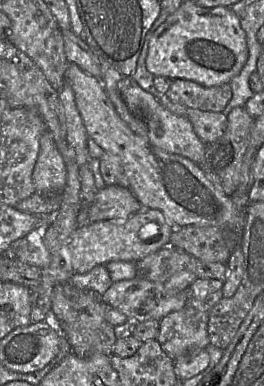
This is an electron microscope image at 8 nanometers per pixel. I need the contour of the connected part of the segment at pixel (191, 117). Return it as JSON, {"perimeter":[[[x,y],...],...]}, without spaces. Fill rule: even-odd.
{"perimeter":[[[166,96],[157,99],[170,112],[187,118],[199,139],[205,144],[219,139],[227,126],[227,115],[223,112],[209,112],[171,102]]]}

